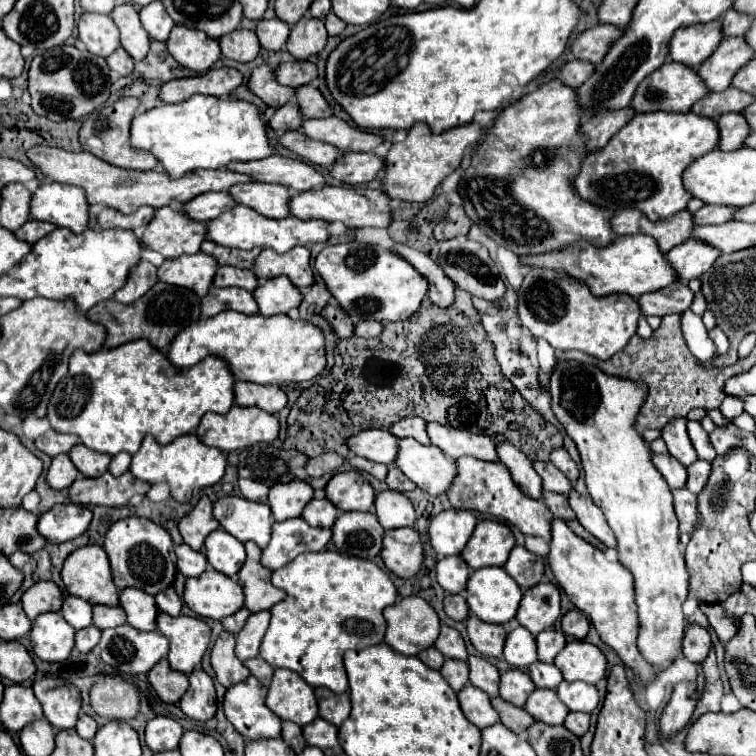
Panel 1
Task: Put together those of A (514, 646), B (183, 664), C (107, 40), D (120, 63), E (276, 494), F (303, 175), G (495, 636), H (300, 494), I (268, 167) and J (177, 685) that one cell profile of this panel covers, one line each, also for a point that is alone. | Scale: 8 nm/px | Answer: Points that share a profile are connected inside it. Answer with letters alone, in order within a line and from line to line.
A
B
C
D
E H
F I
G
J

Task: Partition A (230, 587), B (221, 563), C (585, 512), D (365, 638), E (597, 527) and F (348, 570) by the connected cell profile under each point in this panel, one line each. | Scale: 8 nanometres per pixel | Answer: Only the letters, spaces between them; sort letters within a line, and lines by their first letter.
A
B
C E
D F

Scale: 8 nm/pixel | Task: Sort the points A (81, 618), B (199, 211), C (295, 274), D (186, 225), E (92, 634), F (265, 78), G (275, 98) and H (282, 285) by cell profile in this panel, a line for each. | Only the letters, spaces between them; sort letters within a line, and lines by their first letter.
A
B
C
D
E
F G
H

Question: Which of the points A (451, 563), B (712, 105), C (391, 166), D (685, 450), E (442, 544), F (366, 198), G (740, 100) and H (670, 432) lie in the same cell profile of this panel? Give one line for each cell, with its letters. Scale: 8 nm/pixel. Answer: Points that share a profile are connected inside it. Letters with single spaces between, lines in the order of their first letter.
A
B G
C
D H
E
F

